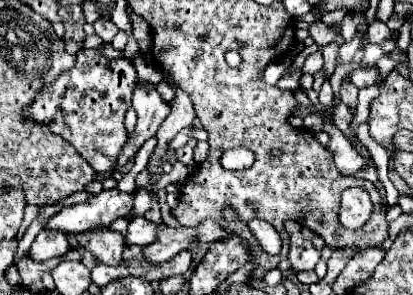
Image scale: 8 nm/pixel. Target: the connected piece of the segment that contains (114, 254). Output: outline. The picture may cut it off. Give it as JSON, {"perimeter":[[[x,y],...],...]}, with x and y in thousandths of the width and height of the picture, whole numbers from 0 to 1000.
{"perimeter":[[[237,769],[237,776],[218,776],[203,790],[179,790],[184,817],[223,851],[242,892],[257,898],[276,898],[286,905],[295,892],[295,844],[300,844],[300,803],[295,790],[266,776],[266,769]]]}

